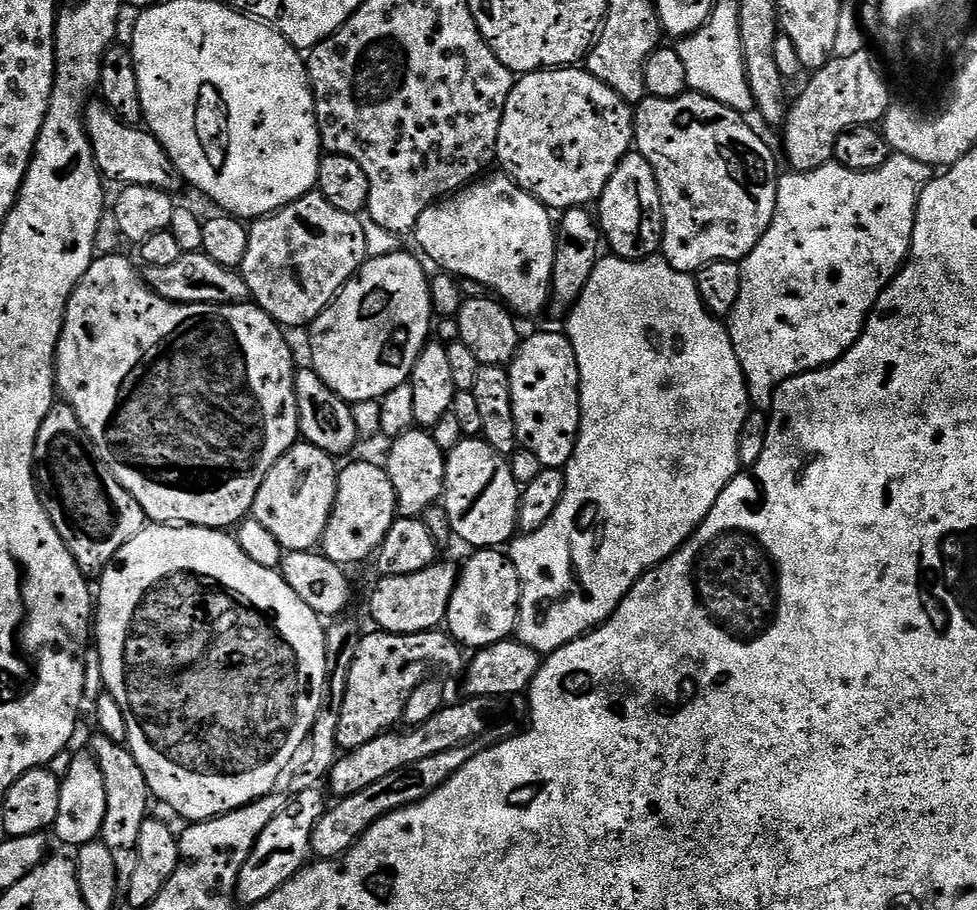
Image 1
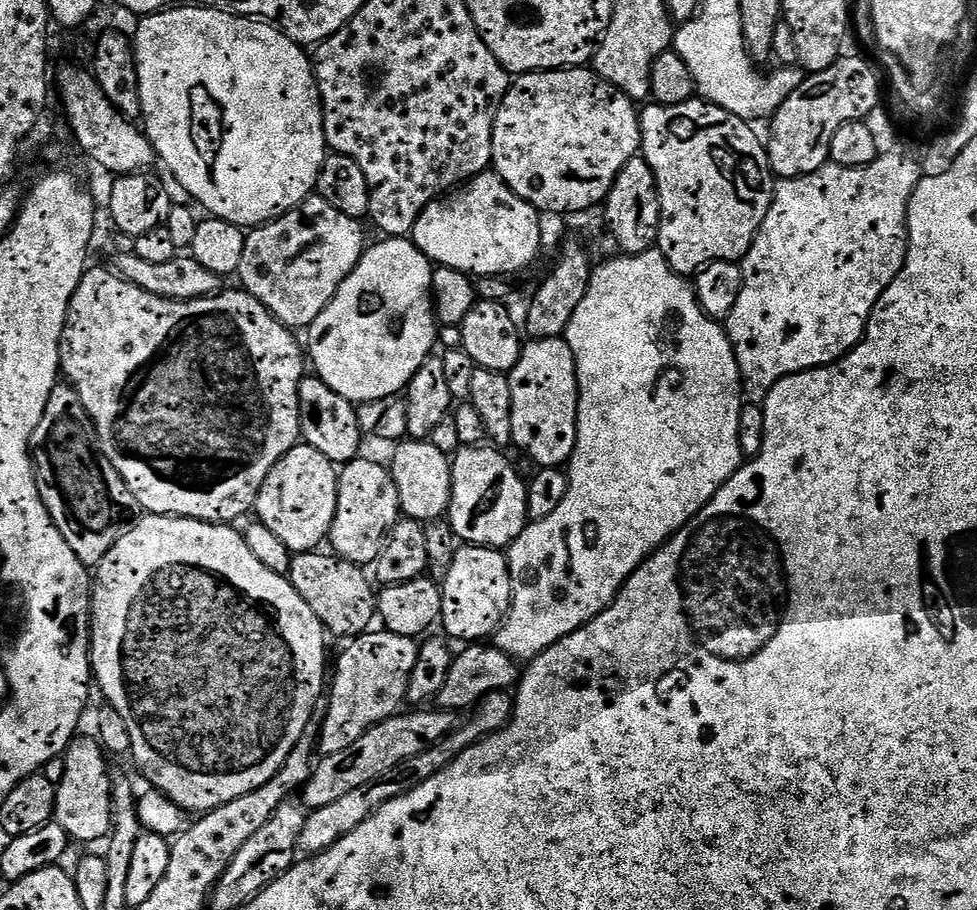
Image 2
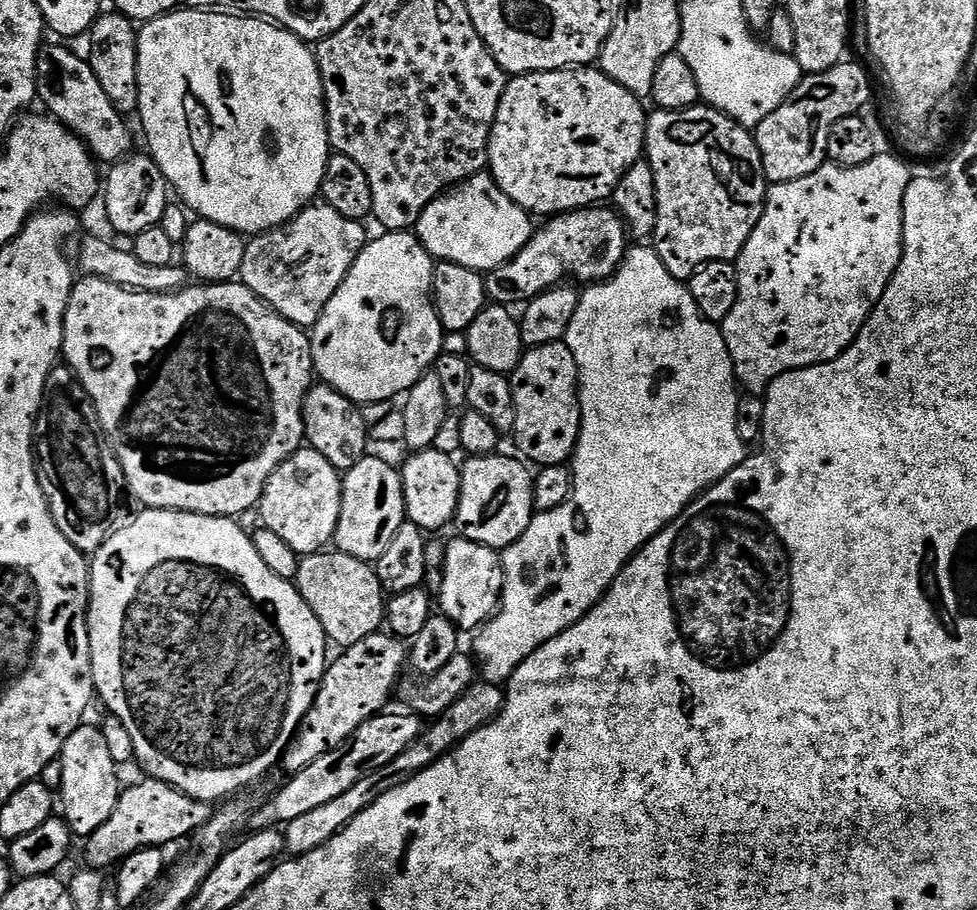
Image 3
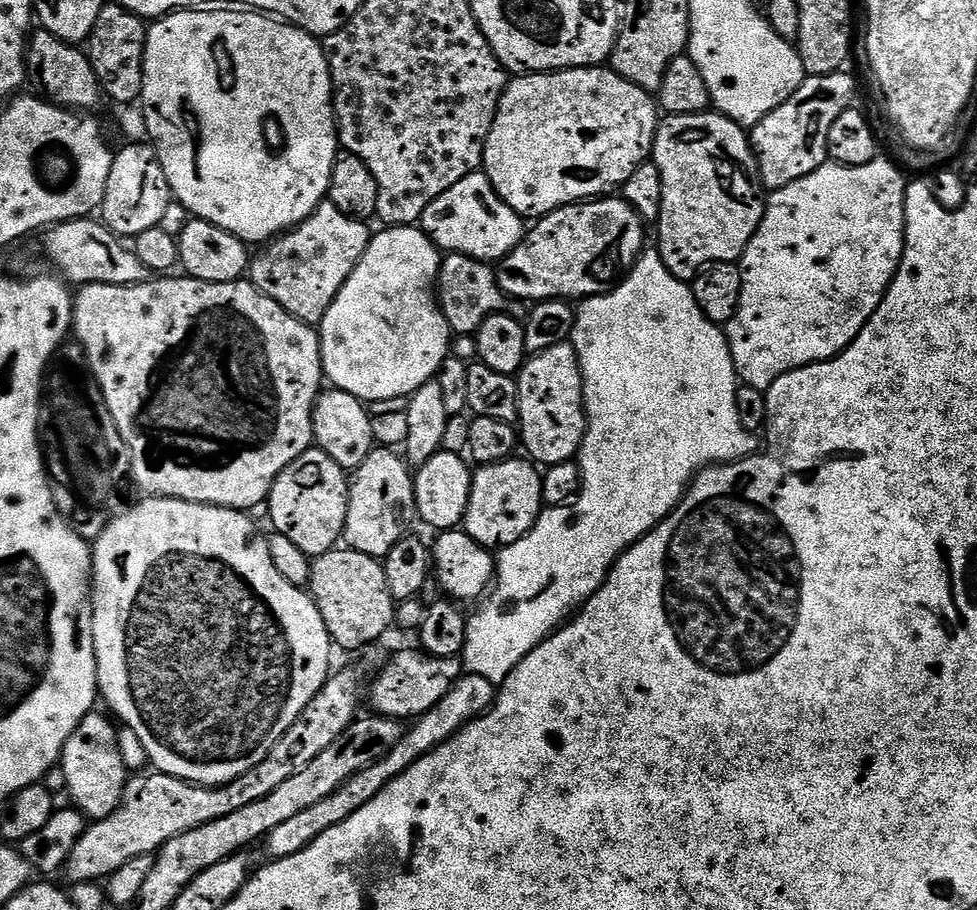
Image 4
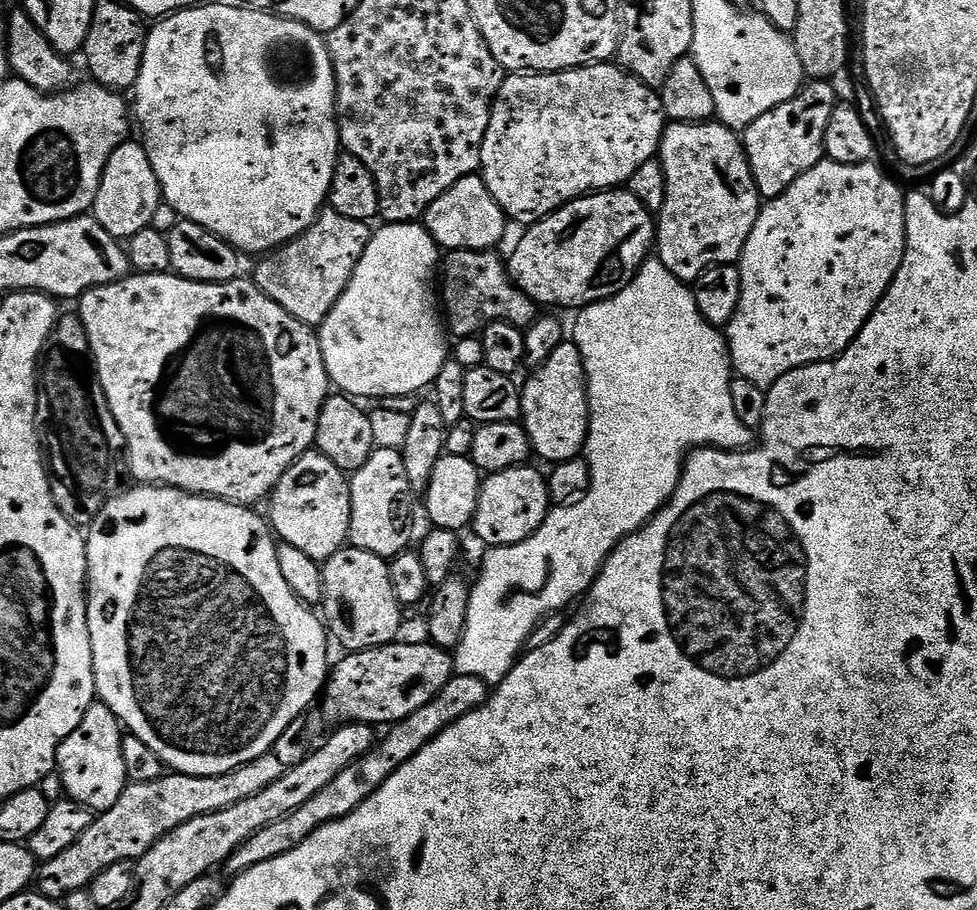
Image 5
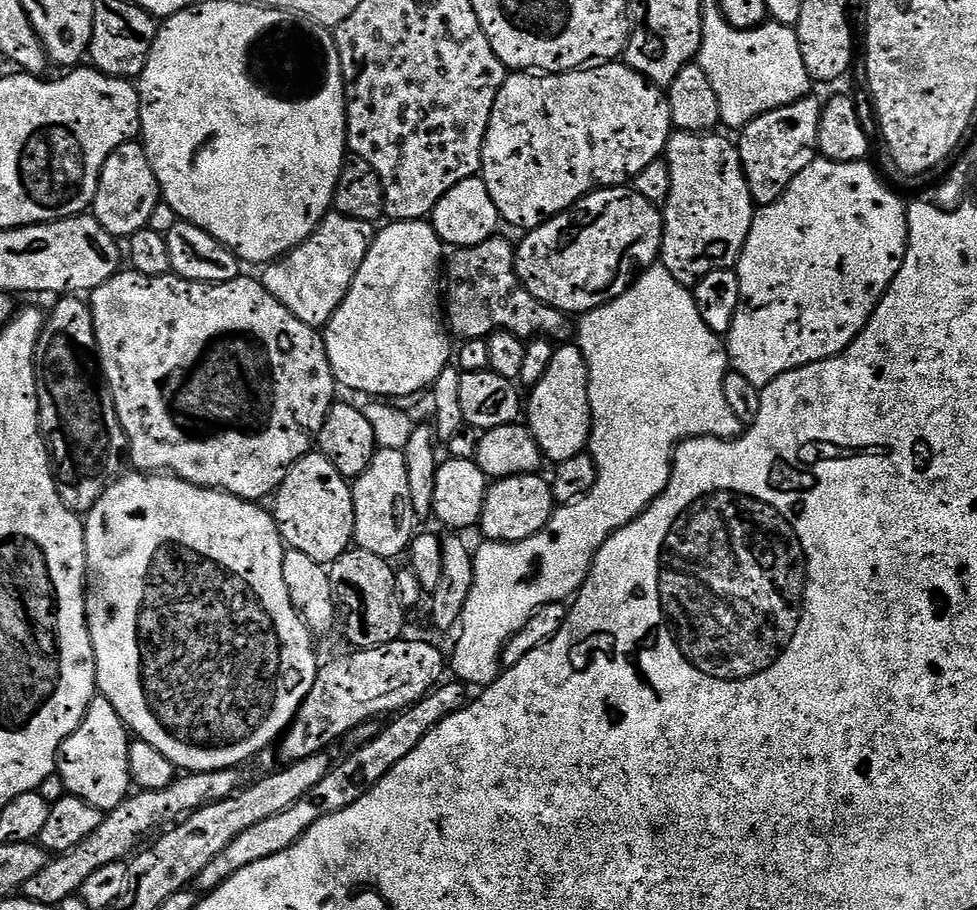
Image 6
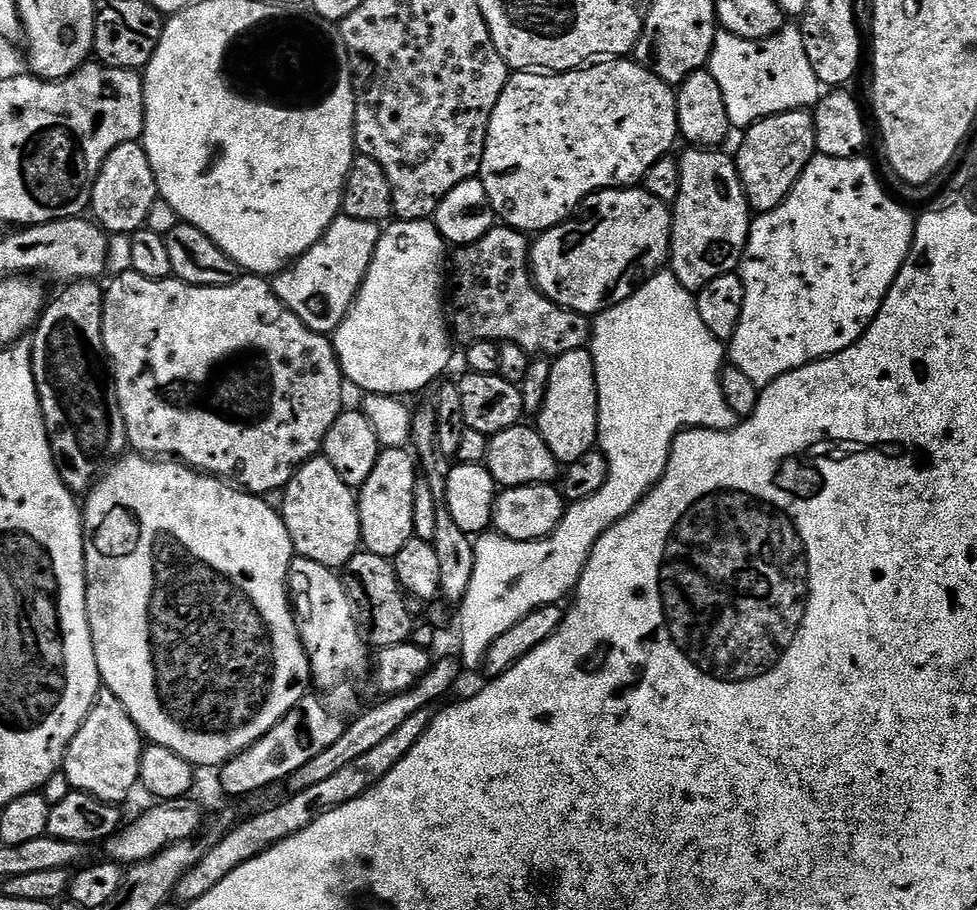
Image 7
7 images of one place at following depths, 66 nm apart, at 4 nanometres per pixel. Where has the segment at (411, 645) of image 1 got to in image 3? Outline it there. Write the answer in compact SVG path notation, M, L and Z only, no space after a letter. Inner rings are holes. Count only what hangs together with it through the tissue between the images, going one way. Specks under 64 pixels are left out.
M384 630L362 638L362 642L354 642L339 654L341 656L337 660L335 657L325 668L314 702L286 746L282 757L285 773L301 772L310 762L318 762L322 754L351 740L362 722L385 711L389 707L388 699L391 696L393 699L402 679L400 671L410 660L405 641Z

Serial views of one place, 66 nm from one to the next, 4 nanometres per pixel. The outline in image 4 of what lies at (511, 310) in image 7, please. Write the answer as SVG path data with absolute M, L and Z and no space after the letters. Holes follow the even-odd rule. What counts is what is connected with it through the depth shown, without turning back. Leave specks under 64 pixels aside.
M453 252L445 255L440 262L438 303L453 333L466 336L475 333L488 316L505 311L510 300L500 289L495 267L491 263Z

